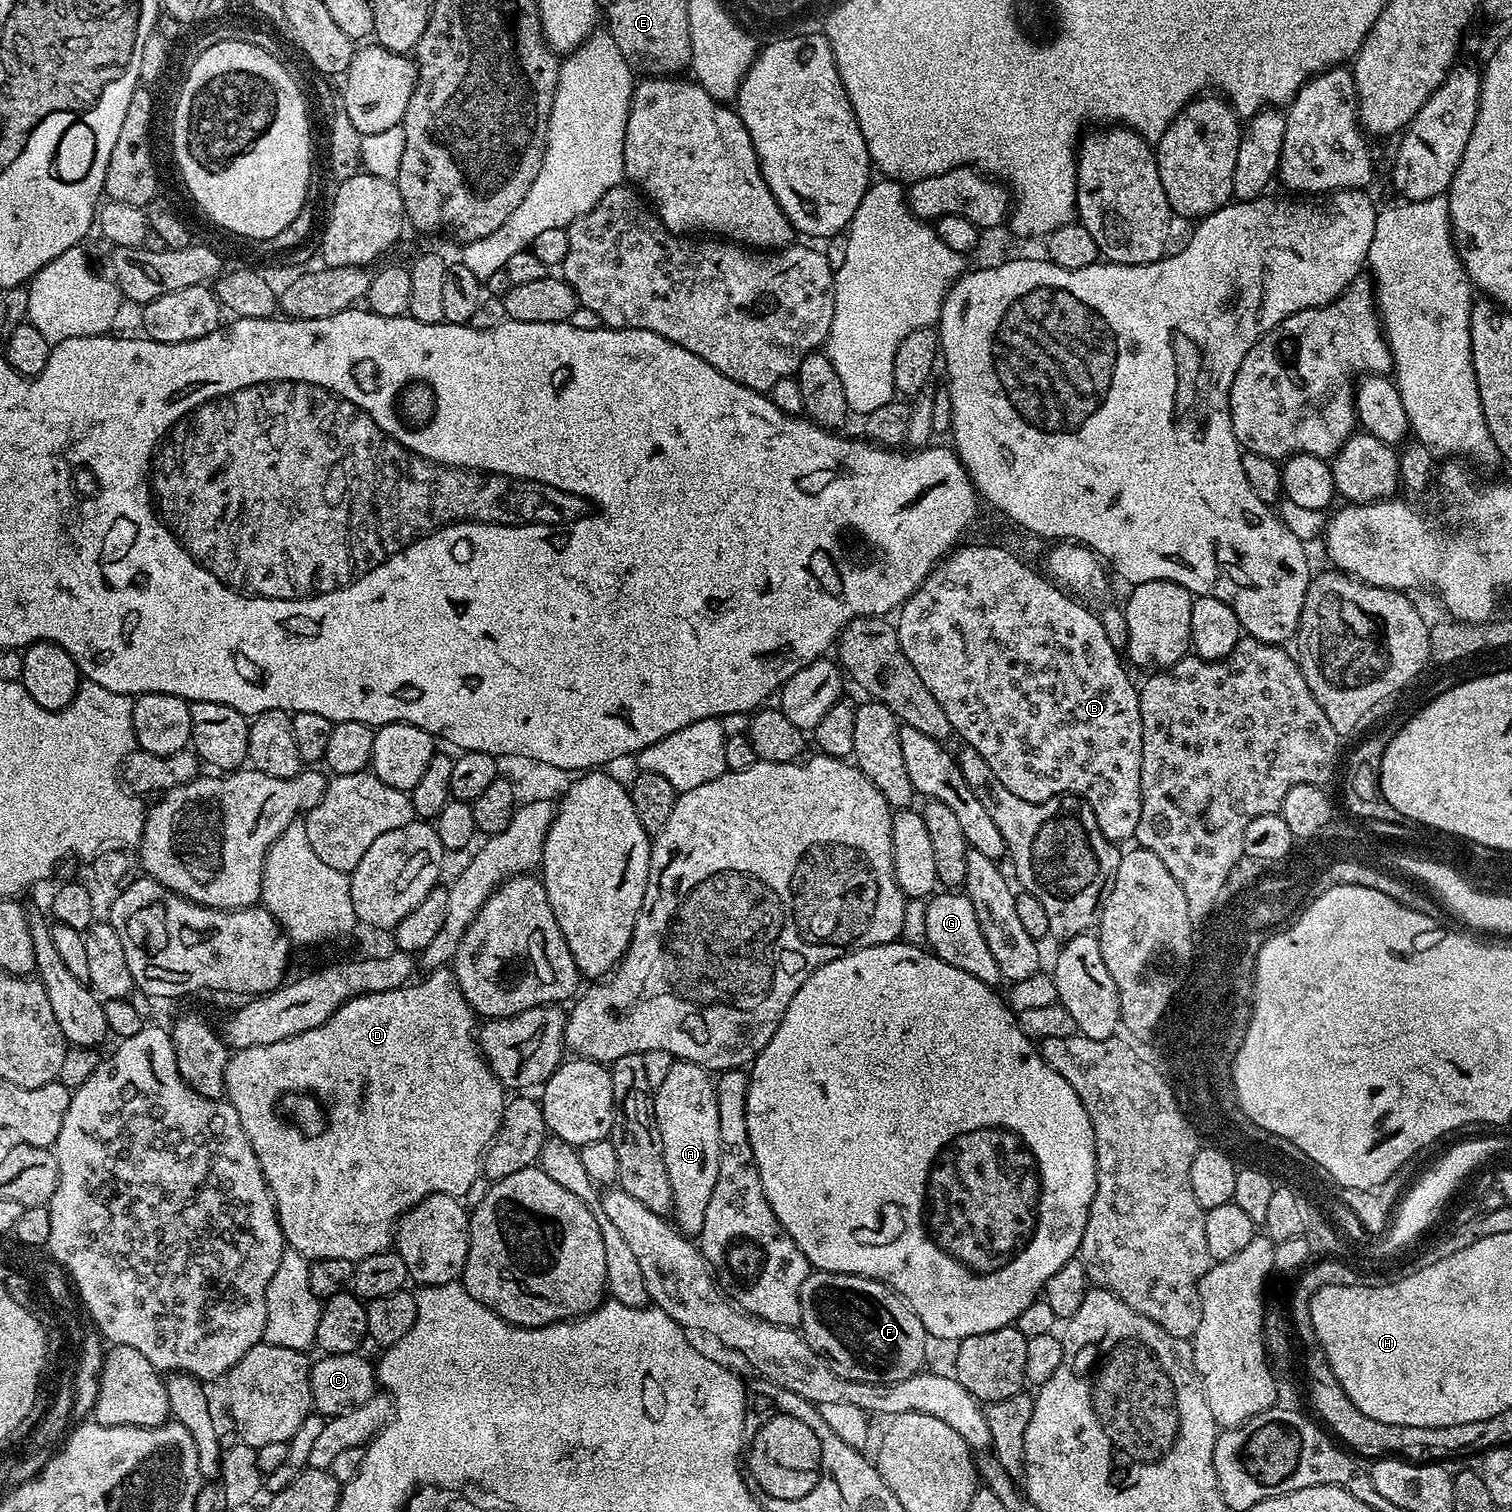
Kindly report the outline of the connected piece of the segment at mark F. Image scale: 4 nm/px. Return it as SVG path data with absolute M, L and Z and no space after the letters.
M819 1270L809 1271L806 1282L802 1282L802 1290L800 1291L800 1323L799 1331L802 1333L804 1340L812 1349L824 1359L830 1366L830 1370L834 1370L834 1374L838 1374L847 1380L854 1382L874 1382L875 1384L889 1384L890 1382L898 1382L902 1378L910 1378L915 1372L921 1371L925 1367L924 1355L928 1352L928 1343L930 1337L928 1331L922 1326L922 1322L918 1318L918 1314L908 1307L907 1303L901 1297L897 1296L888 1285L871 1280L865 1276L851 1276L845 1272L821 1272Z

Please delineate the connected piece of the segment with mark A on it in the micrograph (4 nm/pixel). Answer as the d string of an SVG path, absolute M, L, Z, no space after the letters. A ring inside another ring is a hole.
M676 1060L670 1066L670 1074L666 1074L662 1086L654 1090L652 1113L656 1116L656 1125L662 1138L666 1174L670 1174L671 1215L674 1217L674 1223L685 1236L699 1237L702 1222L706 1222L706 1206L710 1206L710 1194L714 1194L714 1182L718 1182L721 1142L716 1080L710 1075L708 1069L691 1064L688 1060Z

